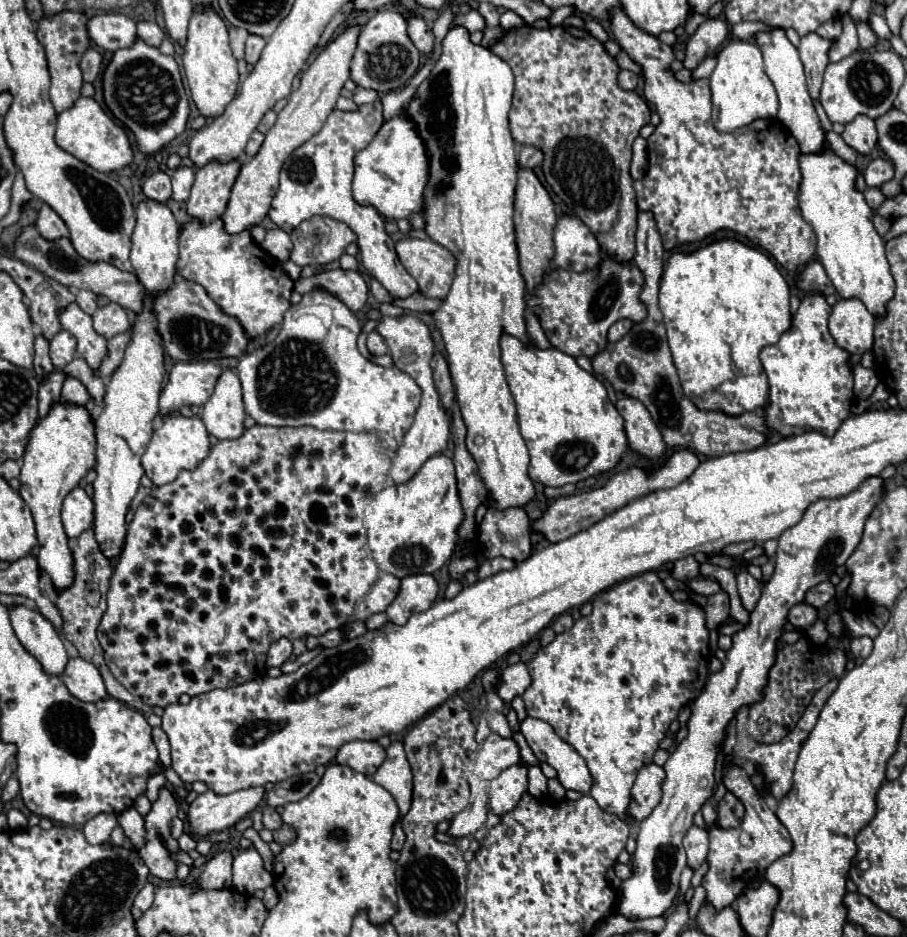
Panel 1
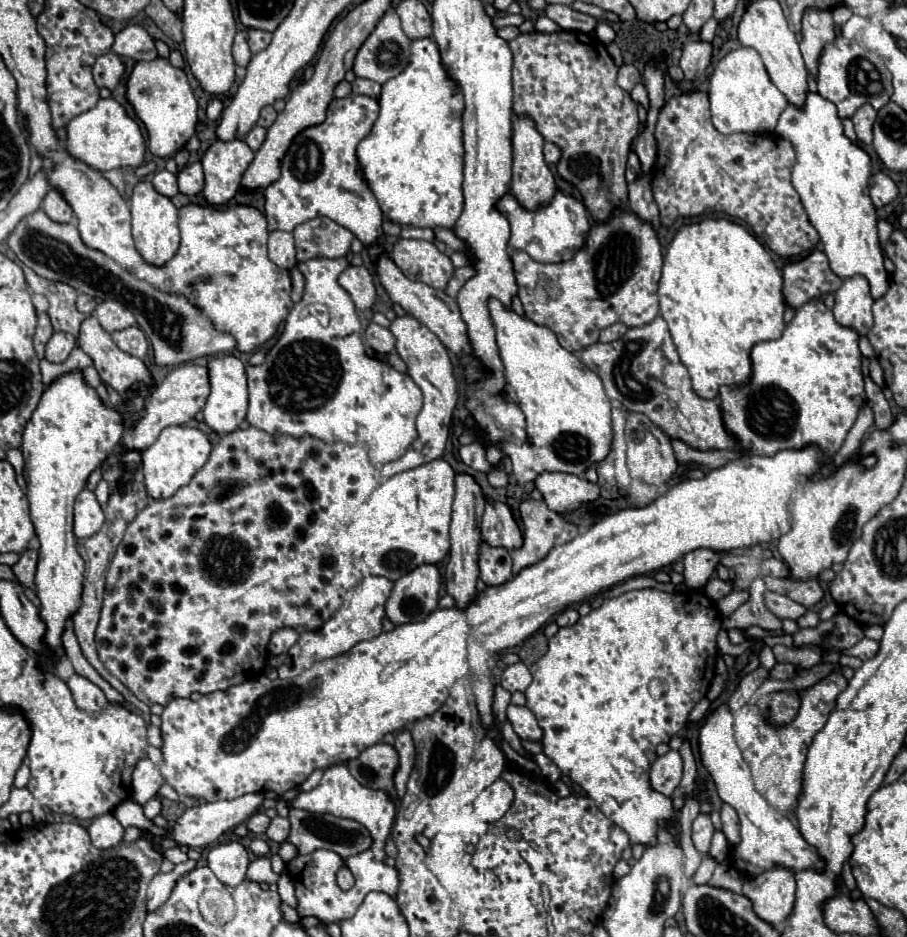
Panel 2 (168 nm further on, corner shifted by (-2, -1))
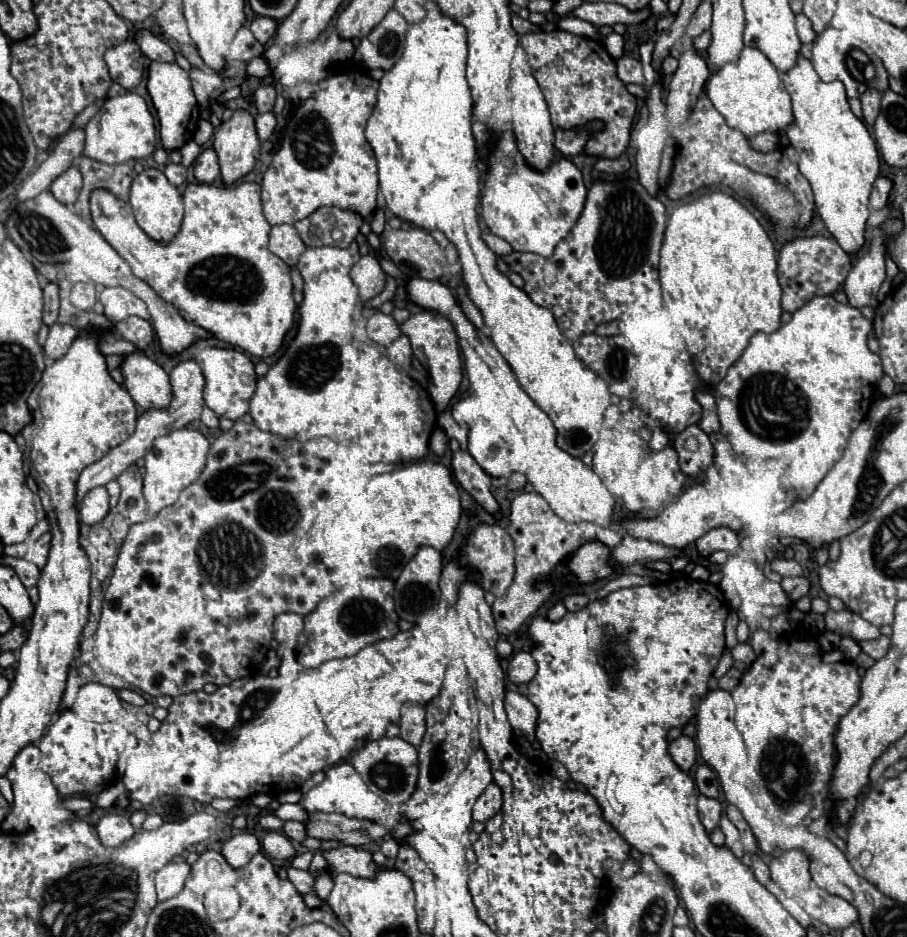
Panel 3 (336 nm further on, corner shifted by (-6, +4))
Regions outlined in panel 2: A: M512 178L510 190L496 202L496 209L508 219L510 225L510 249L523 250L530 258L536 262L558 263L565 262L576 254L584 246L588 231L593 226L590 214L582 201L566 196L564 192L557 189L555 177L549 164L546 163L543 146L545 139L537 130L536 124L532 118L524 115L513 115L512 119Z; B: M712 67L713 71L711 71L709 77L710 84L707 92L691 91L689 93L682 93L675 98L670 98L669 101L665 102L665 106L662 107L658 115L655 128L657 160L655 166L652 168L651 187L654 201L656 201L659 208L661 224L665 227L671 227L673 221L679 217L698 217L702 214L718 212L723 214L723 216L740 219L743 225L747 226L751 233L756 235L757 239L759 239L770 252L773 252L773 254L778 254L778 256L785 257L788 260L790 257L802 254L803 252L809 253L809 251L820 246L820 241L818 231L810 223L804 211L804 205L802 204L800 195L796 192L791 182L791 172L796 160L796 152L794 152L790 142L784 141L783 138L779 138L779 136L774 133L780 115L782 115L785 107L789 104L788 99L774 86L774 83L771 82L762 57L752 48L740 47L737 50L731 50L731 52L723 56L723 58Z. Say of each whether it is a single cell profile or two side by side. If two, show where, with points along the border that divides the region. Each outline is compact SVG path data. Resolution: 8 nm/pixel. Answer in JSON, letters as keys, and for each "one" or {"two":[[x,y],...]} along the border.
{"A":{"two":[[557,189],[547,202],[531,209],[522,205],[509,192]]},"B":{"two":[[707,92],[711,123],[722,133],[773,133]]}}

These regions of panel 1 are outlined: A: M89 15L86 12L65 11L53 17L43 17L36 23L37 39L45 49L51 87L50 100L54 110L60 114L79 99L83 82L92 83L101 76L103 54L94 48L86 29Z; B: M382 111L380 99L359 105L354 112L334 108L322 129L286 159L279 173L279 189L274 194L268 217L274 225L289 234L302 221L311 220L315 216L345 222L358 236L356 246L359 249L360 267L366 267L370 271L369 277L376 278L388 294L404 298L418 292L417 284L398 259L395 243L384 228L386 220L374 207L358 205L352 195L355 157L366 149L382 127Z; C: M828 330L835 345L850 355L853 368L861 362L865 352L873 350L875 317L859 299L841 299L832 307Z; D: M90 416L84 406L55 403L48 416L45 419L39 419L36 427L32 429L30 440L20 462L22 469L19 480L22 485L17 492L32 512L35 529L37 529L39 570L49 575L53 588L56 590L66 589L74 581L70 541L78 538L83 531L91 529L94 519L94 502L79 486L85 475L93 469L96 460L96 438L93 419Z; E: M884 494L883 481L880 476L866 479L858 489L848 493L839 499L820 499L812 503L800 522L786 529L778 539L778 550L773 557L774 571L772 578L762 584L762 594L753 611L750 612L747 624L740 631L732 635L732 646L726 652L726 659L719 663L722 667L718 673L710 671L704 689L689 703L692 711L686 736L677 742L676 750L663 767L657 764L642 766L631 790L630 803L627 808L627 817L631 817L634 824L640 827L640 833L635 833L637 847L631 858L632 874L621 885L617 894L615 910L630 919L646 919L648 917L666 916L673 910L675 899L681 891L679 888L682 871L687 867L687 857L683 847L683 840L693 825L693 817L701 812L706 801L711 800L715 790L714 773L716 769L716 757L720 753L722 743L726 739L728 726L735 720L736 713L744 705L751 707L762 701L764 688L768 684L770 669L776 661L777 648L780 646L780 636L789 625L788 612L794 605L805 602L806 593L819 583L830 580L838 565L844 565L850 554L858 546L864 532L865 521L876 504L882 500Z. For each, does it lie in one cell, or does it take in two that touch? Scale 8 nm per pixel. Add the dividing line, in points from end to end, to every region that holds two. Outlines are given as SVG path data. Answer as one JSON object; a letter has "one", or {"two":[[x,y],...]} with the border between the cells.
{"A":{"two":[[93,46],[89,47],[79,58],[78,68],[83,81]]},"B":"one","C":"one","D":{"two":[[78,486],[75,486],[65,496],[60,509],[63,531],[70,540]]},"E":{"two":[[663,767],[664,775],[660,784],[661,796],[653,809],[637,824]]}}

